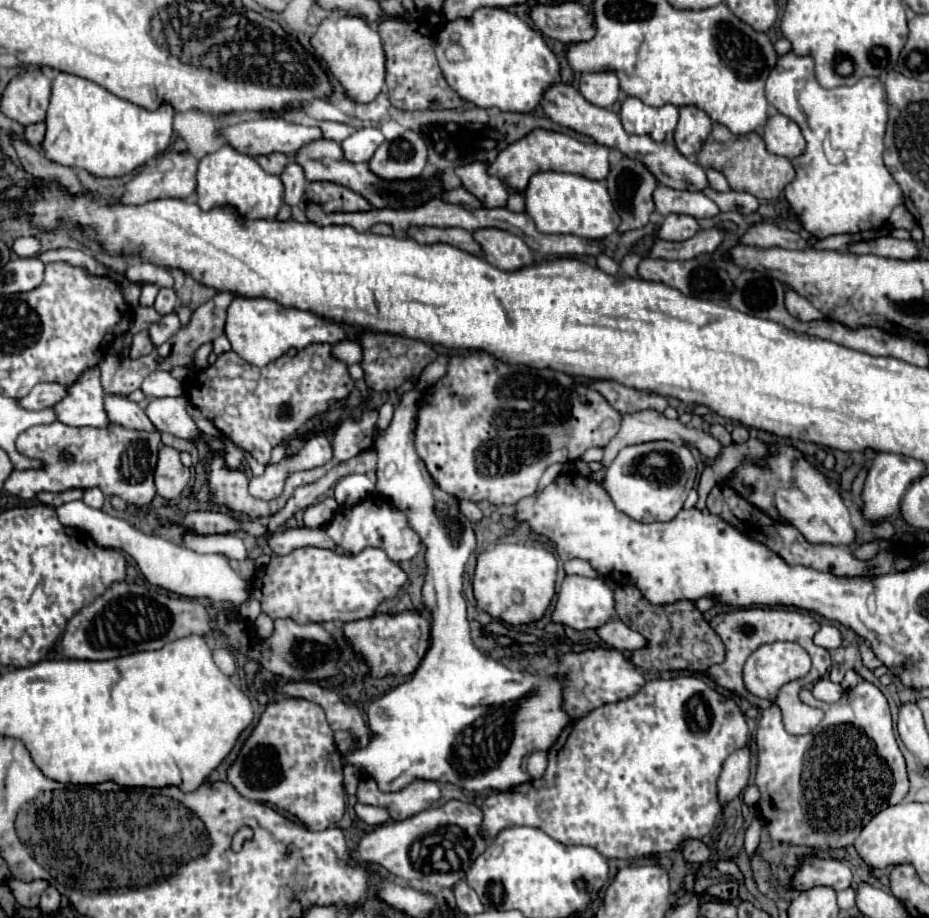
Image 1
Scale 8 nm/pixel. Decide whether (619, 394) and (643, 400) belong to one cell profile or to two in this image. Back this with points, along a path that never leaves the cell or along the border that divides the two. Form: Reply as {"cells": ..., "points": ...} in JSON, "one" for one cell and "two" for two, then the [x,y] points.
{"cells":"one","points":[[633,396]]}

